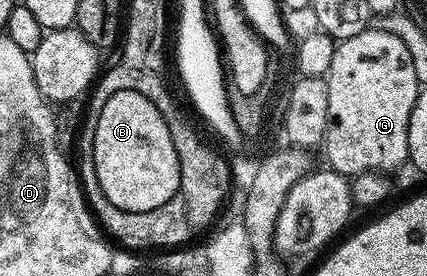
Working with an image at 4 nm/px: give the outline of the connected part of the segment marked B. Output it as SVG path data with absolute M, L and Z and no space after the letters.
M122 90L109 96L109 100L105 100L105 108L101 108L101 117L97 120L97 132L89 143L93 146L93 164L97 168L101 192L109 196L111 207L127 209L129 212L146 212L160 208L161 204L180 193L177 148L173 148L173 140L161 112L145 96L141 96L141 92Z

